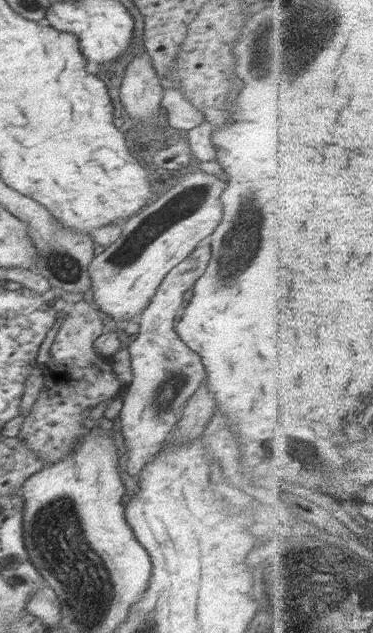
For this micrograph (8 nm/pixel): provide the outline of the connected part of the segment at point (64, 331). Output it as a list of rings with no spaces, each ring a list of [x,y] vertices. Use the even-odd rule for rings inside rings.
[[[84,299],[69,304],[67,311],[68,317],[62,321],[60,331],[50,348],[56,369],[43,370],[44,388],[16,436],[19,442],[38,453],[45,468],[70,455],[70,451],[87,431],[81,425],[83,420],[89,418],[96,406],[110,400],[123,388],[112,369],[113,357],[102,356],[94,348],[94,340],[103,333],[100,312]],[[66,364],[71,367],[71,371],[63,370]]]

